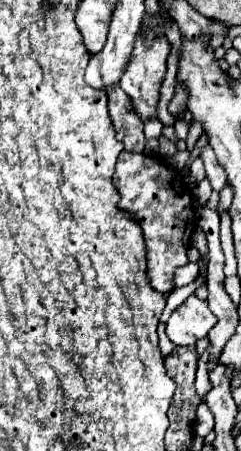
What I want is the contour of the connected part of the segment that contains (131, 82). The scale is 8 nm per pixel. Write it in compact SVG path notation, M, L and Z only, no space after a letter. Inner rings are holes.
M140 33L136 35L130 61L126 63L118 85L132 97L134 107L140 113L142 119L154 119L156 117L156 103L158 103L158 97L160 97L160 83L162 83L162 79L166 75L166 57L168 57L168 53L170 53L170 43L168 43L168 39L164 35L156 37L150 47L144 45Z

